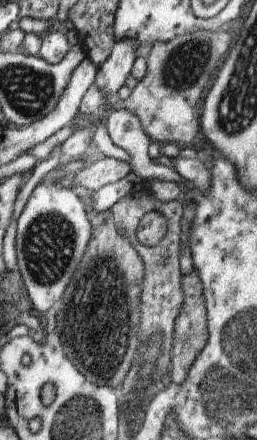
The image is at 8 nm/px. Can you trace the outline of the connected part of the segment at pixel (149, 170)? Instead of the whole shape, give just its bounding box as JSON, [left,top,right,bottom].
[104,109,183,183]

